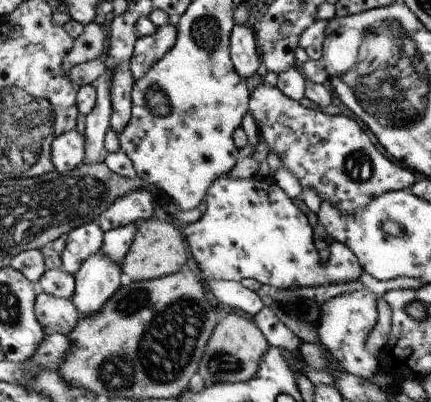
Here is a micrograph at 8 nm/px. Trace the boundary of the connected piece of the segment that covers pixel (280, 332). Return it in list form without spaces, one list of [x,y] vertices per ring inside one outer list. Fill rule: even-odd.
[[[264,306],[254,318],[270,347],[281,348],[296,355],[302,343],[301,339],[278,320],[270,307]]]

